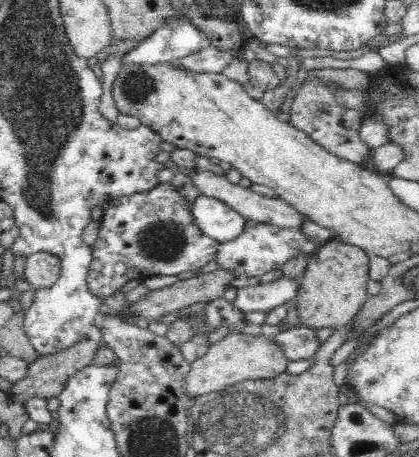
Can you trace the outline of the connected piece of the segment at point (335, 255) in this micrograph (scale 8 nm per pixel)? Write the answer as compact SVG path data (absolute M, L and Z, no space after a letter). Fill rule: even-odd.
M336 238L321 244L308 260L294 300L299 325L314 331L320 328L332 328L335 331L350 324L368 299L369 279L369 255L362 247L343 243Z

